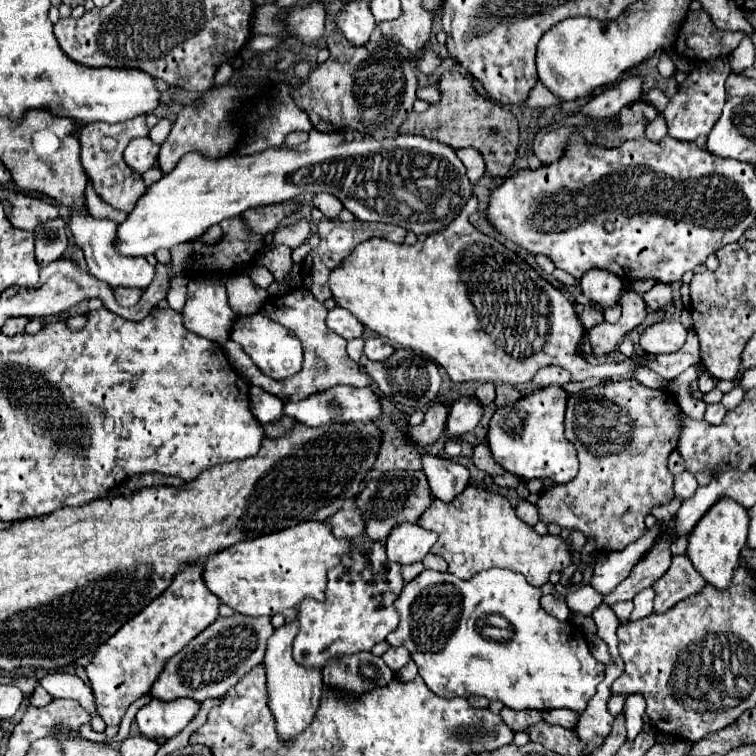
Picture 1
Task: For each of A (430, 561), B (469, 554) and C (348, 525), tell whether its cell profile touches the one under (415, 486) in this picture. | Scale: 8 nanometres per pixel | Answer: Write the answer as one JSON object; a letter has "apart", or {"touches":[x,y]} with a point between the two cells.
{"A":"apart","B":{"touches":[425,510]},"C":{"touches":[362,518]}}

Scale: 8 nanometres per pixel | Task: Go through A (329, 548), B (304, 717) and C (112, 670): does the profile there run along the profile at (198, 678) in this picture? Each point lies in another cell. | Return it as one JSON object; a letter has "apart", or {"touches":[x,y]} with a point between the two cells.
{"A":{"touches":[252,616]},"B":{"touches":[266,645]},"C":{"touches":[180,651]}}

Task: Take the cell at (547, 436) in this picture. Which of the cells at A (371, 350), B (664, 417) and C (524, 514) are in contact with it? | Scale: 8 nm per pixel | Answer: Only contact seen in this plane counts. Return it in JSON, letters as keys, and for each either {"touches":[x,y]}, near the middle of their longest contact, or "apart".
{"A":"apart","B":{"touches":[571,443]},"C":"apart"}

